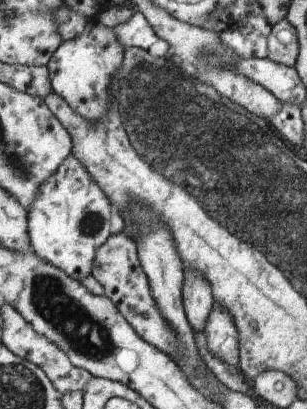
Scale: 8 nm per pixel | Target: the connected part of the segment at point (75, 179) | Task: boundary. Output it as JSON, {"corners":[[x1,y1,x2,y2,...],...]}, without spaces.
{"corners":[[71,153,58,171,46,183,42,183,38,199,29,207,32,251,81,283,81,279,92,275,96,255,109,238,110,211,110,201,102,188,89,174,85,164]]}

